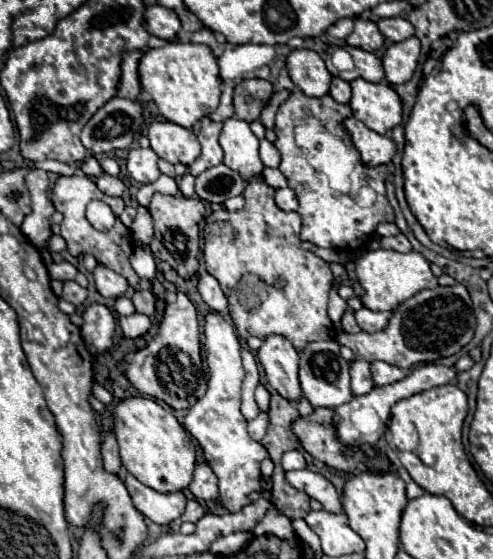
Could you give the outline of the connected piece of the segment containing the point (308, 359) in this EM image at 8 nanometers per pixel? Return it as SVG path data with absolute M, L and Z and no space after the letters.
M319 340L309 342L305 350L299 354L299 382L307 400L317 408L335 408L353 398L351 378L349 378L349 362L339 354L339 344L335 340Z

